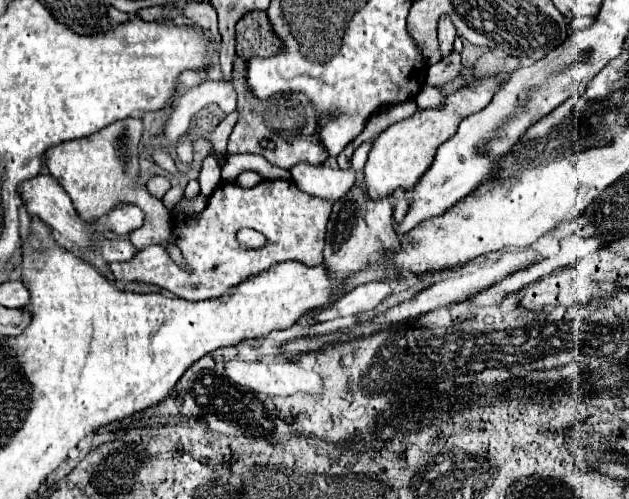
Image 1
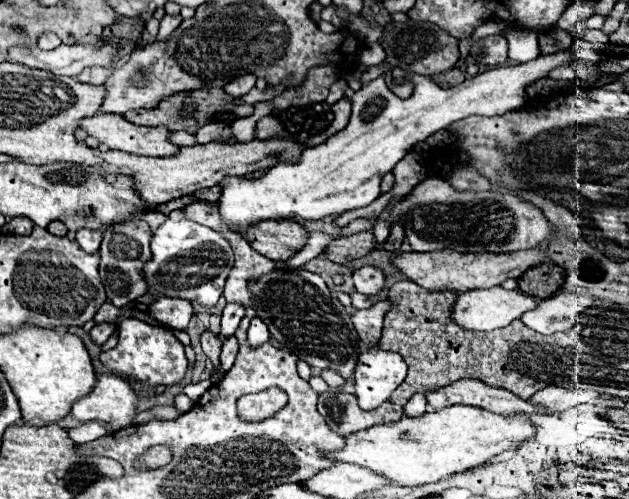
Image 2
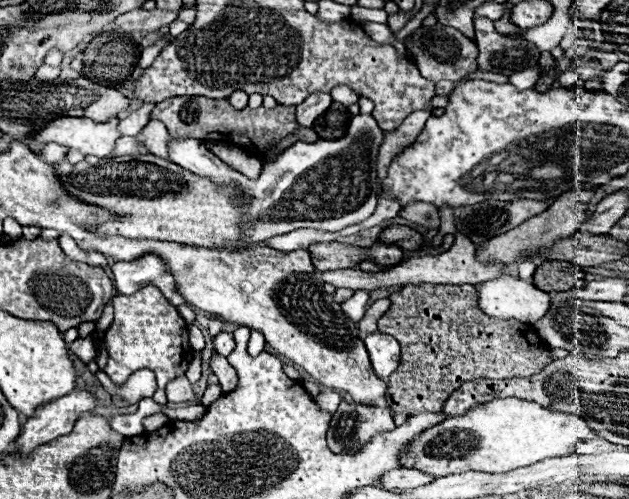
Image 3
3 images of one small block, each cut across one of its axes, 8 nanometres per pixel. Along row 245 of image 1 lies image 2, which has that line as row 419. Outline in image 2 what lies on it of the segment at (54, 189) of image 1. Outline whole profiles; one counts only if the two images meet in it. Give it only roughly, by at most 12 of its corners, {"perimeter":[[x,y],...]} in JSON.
{"perimeter":[[100,376],[72,404],[78,422],[132,424],[138,396],[128,380]]}

